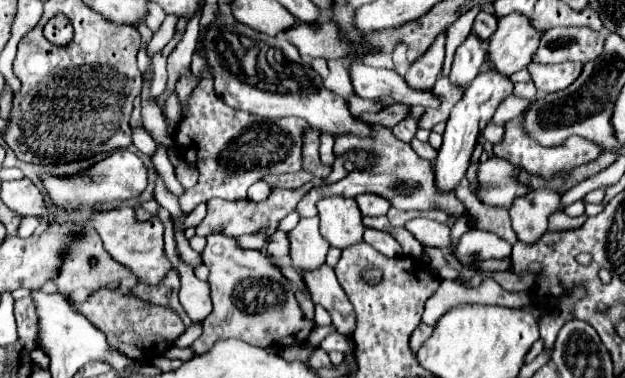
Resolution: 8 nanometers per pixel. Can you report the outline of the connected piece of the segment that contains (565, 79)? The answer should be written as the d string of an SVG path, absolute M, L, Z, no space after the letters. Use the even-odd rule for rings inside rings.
M531 62L527 66L535 86L541 92L557 92L567 88L569 84L573 84L573 80L577 80L577 76L583 70L581 62L561 62L561 64L537 64Z

